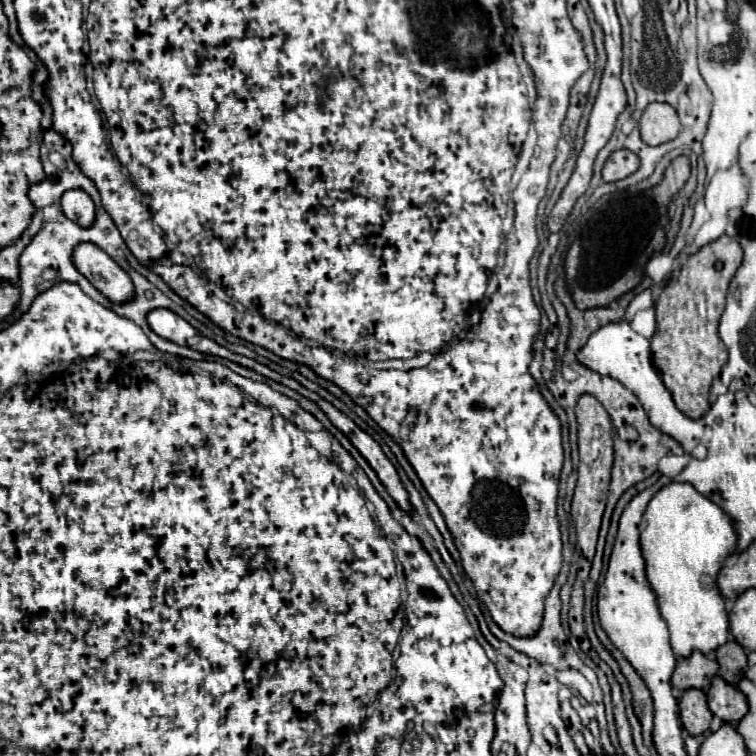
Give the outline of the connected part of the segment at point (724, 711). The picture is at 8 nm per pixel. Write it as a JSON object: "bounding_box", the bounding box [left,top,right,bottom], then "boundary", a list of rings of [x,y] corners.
{"bounding_box":[707,676,749,722],"boundary":[[[721,676],[713,678],[707,690],[707,702],[711,712],[723,722],[739,722],[749,710],[745,694],[735,686],[727,684]]]}

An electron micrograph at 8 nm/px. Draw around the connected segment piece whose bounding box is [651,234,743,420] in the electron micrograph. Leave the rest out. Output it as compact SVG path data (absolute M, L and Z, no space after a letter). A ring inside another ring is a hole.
M731 236L703 246L687 258L681 272L663 288L655 312L657 332L651 338L653 362L661 370L665 386L671 390L677 408L697 420L709 410L709 388L727 362L727 348L717 334L719 318L725 310L725 294L743 260L741 244Z

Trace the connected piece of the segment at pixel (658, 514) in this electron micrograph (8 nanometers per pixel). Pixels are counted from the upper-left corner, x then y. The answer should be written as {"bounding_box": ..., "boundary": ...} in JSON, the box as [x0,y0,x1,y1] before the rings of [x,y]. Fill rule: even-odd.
{"bounding_box":[639,482,737,658],"boundary":[[[671,482],[659,490],[645,510],[647,526],[639,536],[645,560],[647,582],[657,598],[661,618],[669,628],[669,642],[677,658],[687,658],[693,650],[715,652],[729,636],[725,598],[717,588],[705,590],[699,582],[703,574],[717,576],[725,558],[737,546],[735,522],[711,500],[699,496],[691,484]]]}

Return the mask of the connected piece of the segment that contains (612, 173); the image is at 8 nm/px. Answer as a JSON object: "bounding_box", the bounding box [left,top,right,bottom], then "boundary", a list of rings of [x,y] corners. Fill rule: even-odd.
{"bounding_box":[603,150,639,182],"boundary":[[[617,150],[609,156],[609,160],[603,166],[603,180],[605,182],[617,182],[627,176],[631,176],[639,168],[639,156],[631,150]]]}

